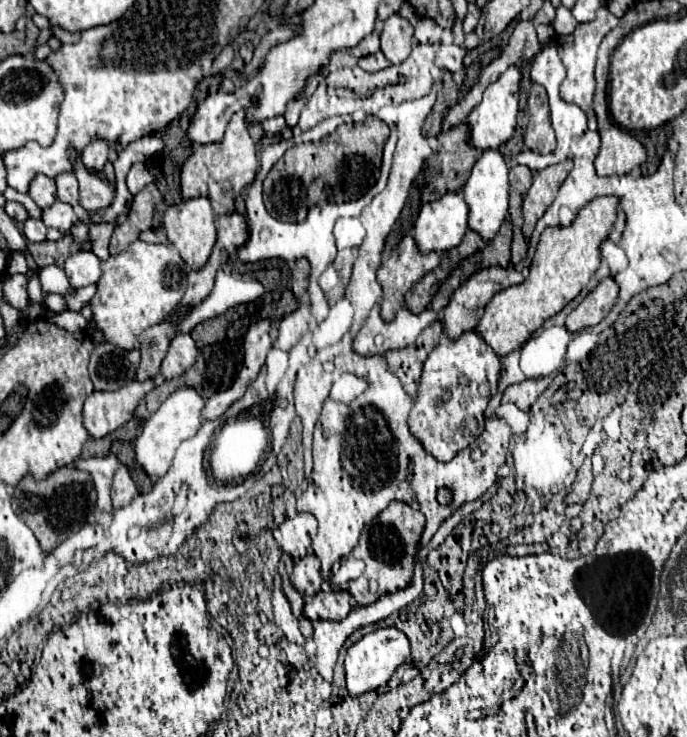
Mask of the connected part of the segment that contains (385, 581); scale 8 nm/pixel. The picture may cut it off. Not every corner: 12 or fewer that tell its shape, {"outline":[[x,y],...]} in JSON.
{"outline":[[393,501],[351,553],[365,571],[341,587],[359,605],[407,587],[423,513]]}

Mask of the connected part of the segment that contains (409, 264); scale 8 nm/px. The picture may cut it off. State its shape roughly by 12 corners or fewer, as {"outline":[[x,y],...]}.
{"outline":[[403,237],[377,269],[381,317],[391,321],[405,293],[439,265]]}

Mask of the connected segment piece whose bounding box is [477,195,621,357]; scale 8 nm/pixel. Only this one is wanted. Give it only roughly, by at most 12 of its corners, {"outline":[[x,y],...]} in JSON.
{"outline":[[621,199],[541,233],[529,277],[477,325],[499,357],[589,283]]}

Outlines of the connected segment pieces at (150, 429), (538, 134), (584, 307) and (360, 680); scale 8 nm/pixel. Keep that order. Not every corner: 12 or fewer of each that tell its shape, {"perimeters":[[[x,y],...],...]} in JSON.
{"perimeters":[[[195,389],[171,393],[135,439],[151,479],[171,467],[179,443],[201,427]],[[533,83],[525,145],[537,153],[555,149],[545,87]],[[603,279],[567,317],[569,331],[597,325],[617,301]],[[395,627],[375,629],[347,649],[351,697],[383,687],[409,655]]]}

